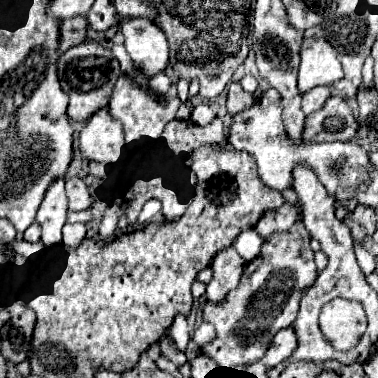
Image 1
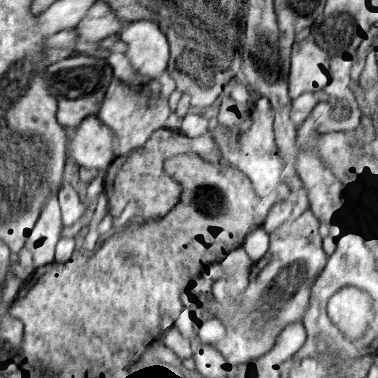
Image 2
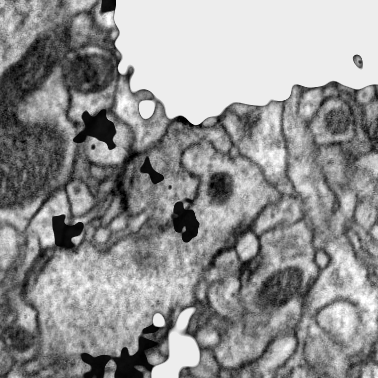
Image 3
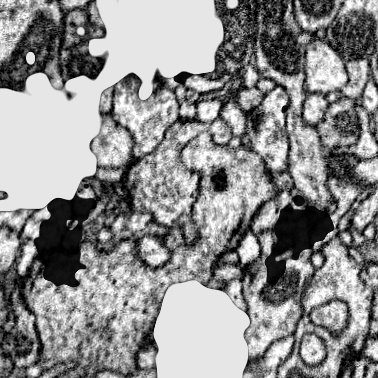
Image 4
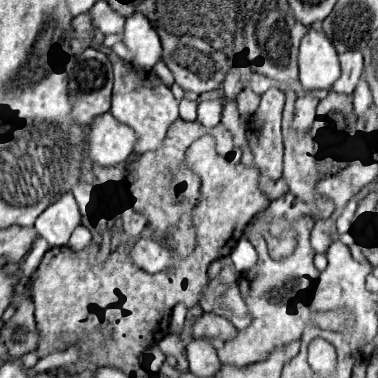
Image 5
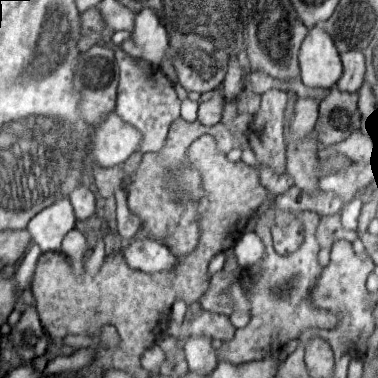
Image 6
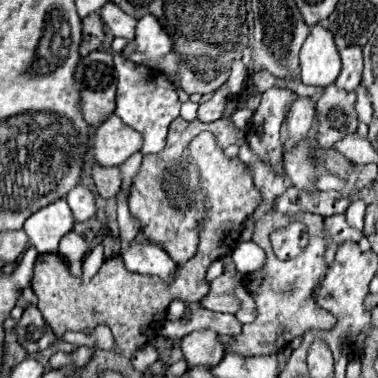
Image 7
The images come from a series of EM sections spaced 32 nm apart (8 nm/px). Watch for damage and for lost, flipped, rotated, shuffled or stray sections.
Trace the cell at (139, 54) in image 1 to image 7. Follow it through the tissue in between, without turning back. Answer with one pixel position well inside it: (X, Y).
(153, 40)

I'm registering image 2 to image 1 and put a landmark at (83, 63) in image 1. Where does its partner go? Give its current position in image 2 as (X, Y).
(70, 74)

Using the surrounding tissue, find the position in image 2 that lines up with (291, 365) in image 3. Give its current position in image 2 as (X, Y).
(300, 358)

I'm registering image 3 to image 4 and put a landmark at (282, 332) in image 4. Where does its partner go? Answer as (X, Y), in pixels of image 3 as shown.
(283, 333)

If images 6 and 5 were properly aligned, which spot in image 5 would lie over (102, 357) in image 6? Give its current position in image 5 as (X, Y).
(97, 354)

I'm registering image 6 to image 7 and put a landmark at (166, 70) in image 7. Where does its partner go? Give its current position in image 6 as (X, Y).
(165, 65)

